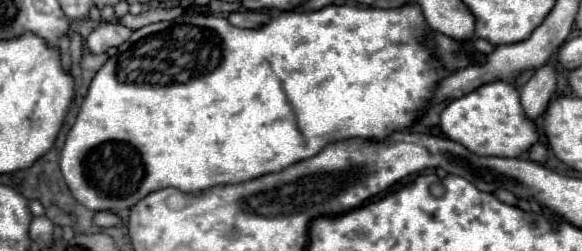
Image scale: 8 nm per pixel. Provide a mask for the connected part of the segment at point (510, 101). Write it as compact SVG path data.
M492 82L458 100L452 100L440 114L440 128L450 140L482 156L514 158L538 140L536 124L522 114L518 90L508 82Z

